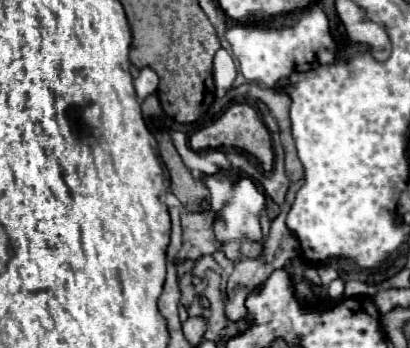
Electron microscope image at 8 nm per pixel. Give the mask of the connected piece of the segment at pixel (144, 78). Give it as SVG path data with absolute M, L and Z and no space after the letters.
M144 67L138 75L138 79L134 81L134 89L140 99L146 99L148 95L156 93L156 89L158 89L158 75L150 67Z

